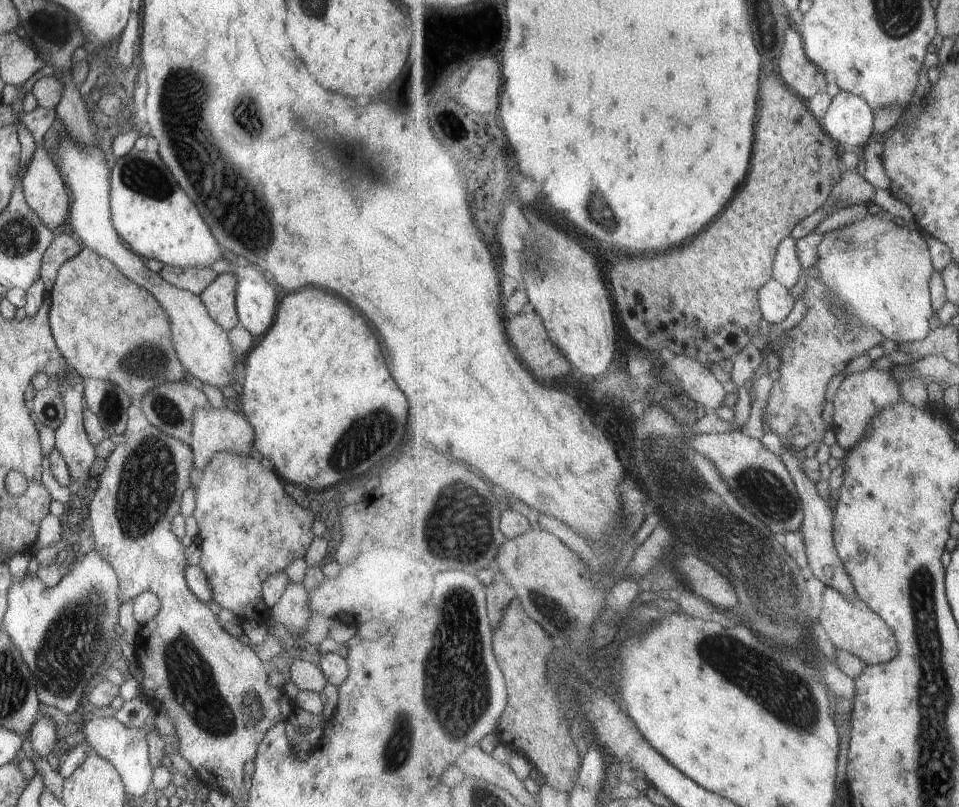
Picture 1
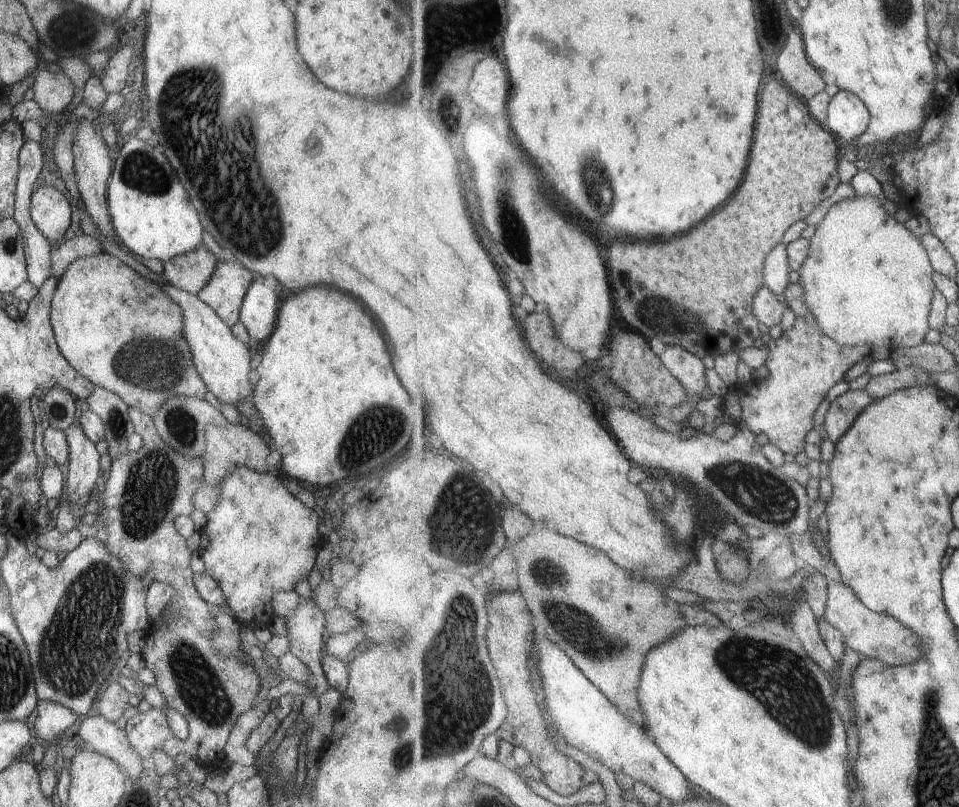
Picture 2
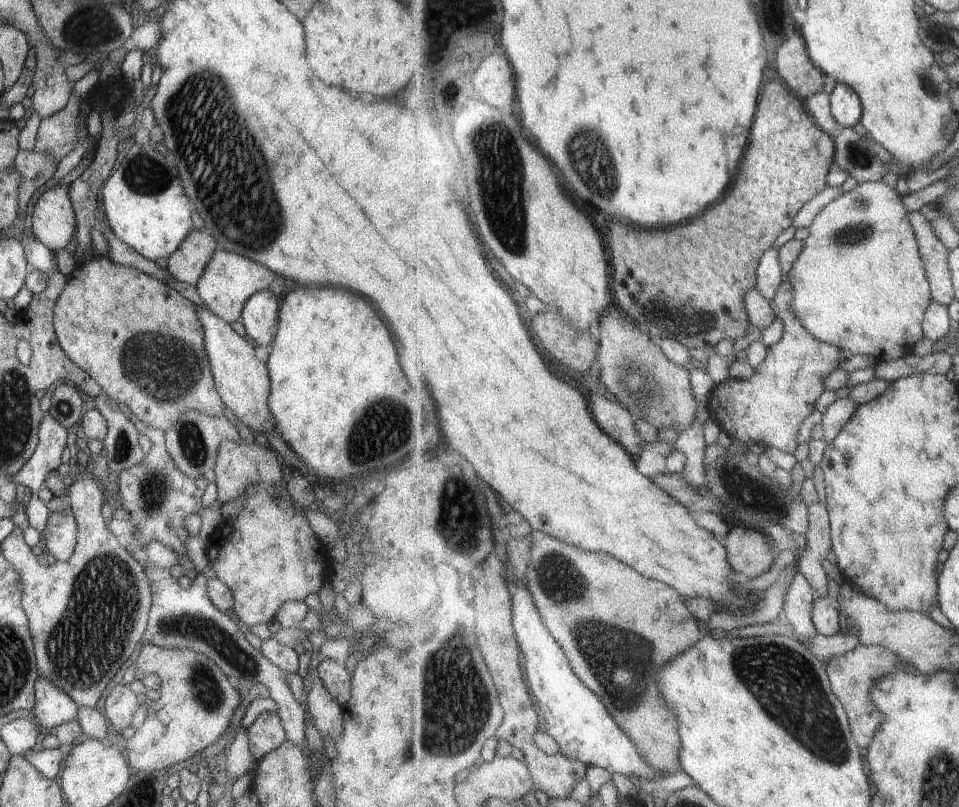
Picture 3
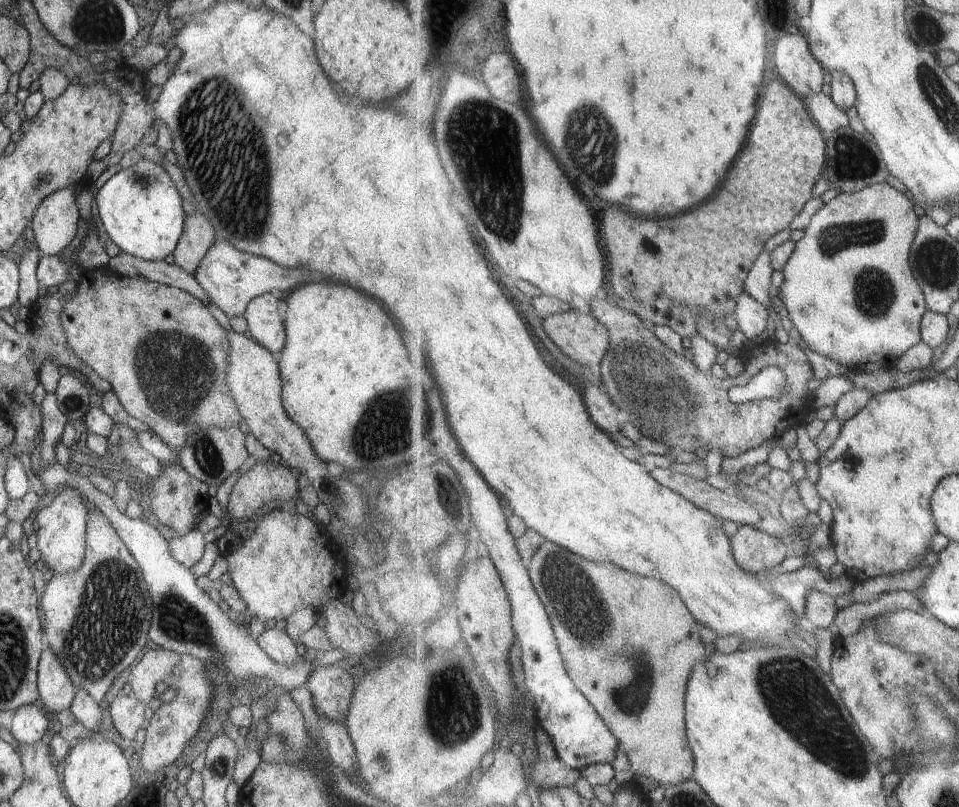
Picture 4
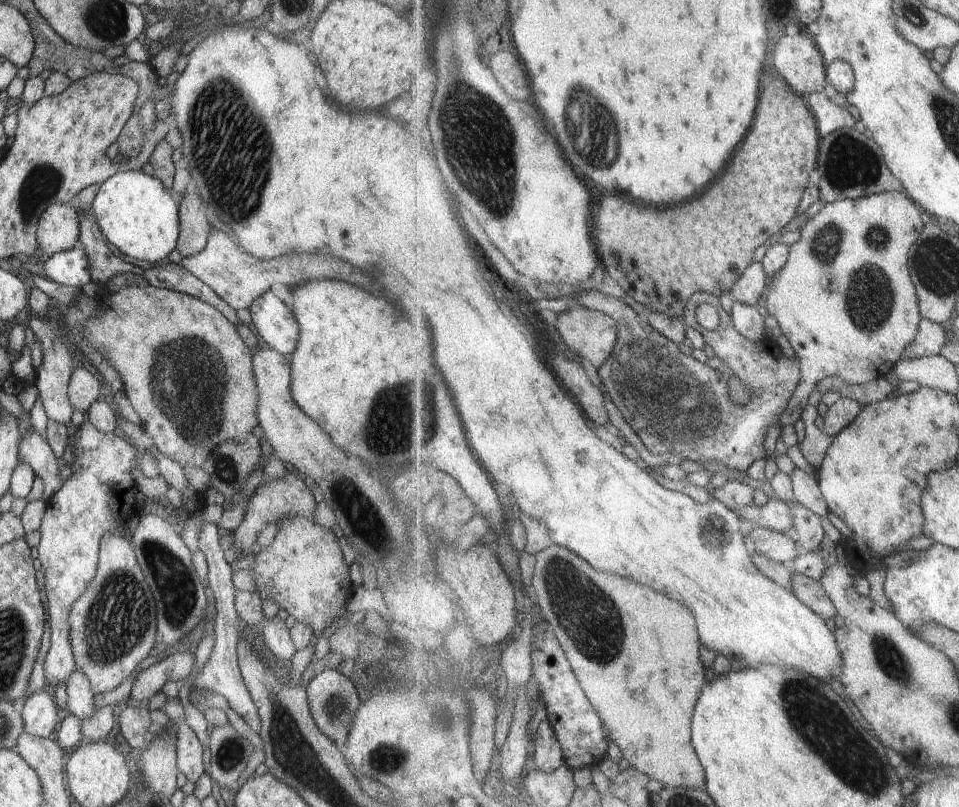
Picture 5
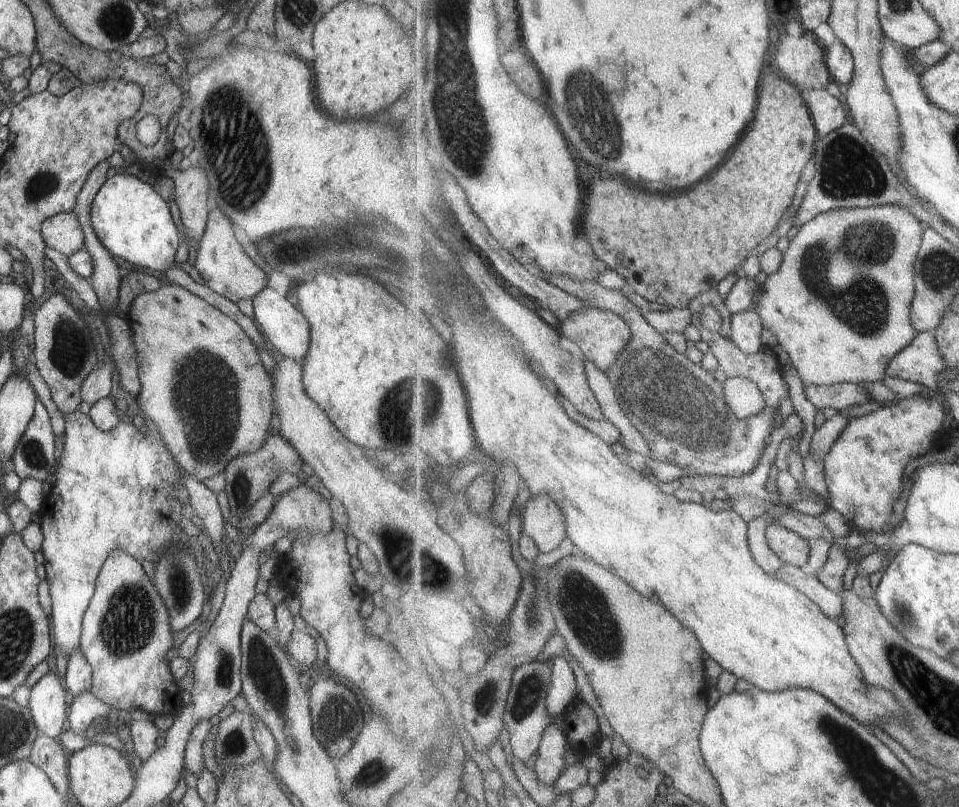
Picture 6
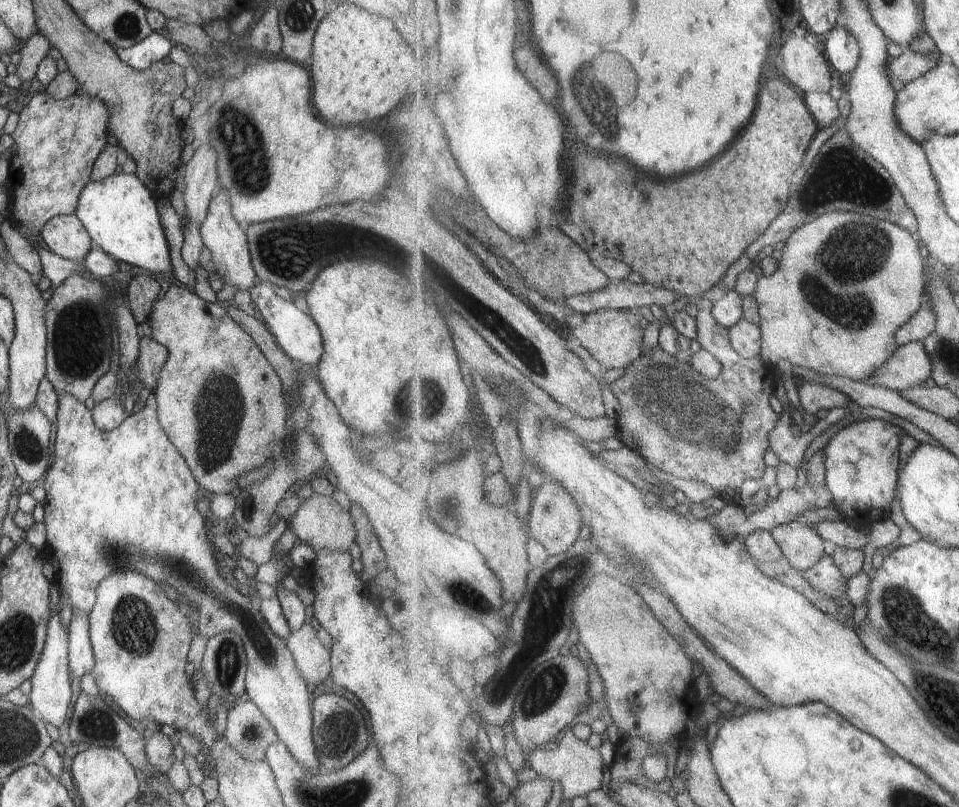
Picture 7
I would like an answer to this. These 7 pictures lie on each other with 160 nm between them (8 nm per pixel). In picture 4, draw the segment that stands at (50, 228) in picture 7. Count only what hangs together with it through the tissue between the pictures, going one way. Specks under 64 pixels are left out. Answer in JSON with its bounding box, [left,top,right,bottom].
[29,183,79,255]

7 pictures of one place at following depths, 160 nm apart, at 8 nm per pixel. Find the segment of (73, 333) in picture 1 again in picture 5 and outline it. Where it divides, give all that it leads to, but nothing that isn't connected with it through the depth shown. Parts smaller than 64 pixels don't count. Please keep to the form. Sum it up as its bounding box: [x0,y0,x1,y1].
[82,285,258,468]

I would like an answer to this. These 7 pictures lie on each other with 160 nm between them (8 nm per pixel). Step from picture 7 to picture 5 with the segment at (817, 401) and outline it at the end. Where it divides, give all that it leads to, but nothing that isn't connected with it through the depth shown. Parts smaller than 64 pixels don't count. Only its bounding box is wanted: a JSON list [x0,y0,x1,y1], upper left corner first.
[817,373,899,406]

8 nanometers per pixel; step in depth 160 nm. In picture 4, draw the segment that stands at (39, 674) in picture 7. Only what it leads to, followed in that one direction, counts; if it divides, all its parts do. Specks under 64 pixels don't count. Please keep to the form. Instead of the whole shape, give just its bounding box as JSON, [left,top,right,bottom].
[9,703,47,744]

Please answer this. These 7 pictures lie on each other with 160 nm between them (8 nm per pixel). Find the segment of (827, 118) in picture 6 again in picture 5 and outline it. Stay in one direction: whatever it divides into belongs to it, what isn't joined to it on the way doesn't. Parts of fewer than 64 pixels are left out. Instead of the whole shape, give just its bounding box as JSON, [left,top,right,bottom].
[803,92,857,136]

